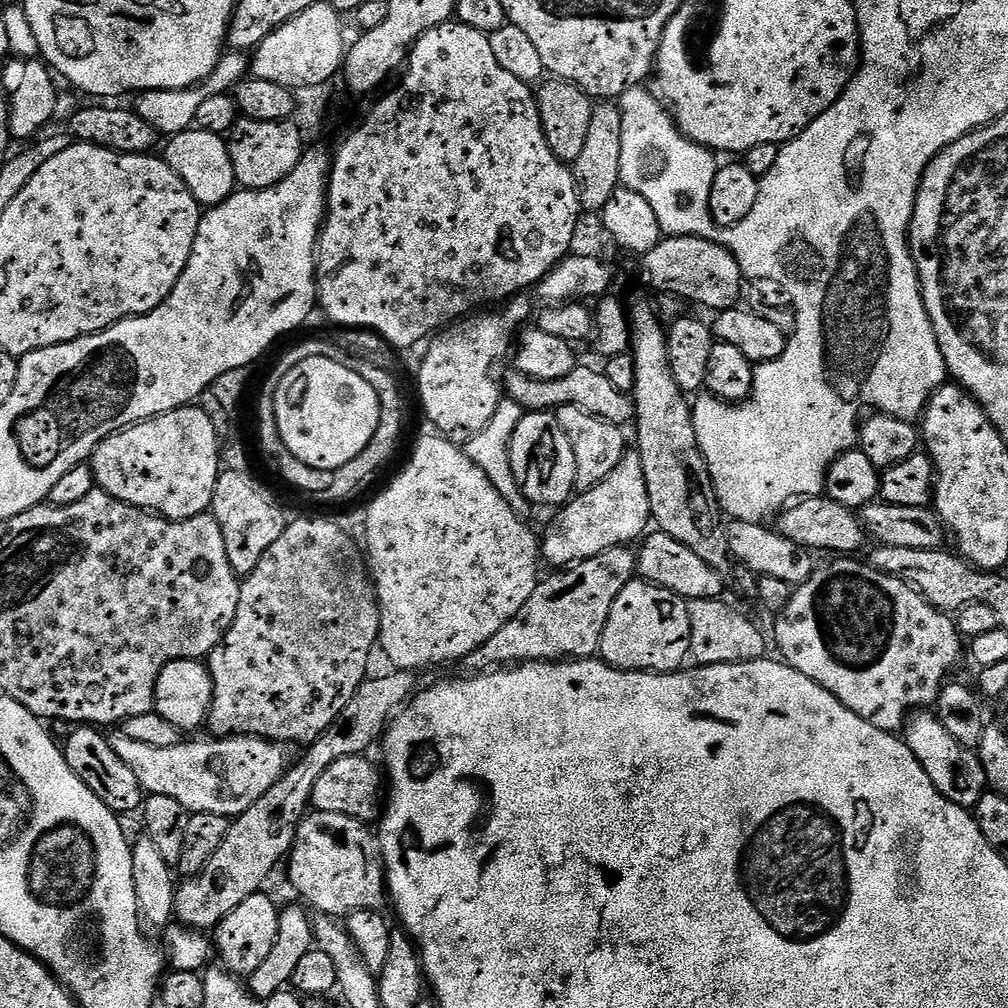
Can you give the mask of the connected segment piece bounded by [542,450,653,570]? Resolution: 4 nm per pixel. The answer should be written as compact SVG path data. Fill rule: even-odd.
M625 451L622 462L610 470L601 484L573 495L555 514L548 533L542 536L542 556L556 570L594 558L594 554L602 554L607 548L628 546L633 543L631 540L639 541L649 531L648 524L650 526L653 519L639 451Z

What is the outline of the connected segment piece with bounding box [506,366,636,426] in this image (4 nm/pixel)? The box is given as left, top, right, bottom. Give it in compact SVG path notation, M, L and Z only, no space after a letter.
M577 366L570 370L570 374L566 374L566 378L558 378L554 382L523 376L515 370L509 372L508 384L506 380L507 399L518 402L529 412L551 412L562 406L579 404L582 410L601 416L606 422L621 426L631 425L636 415L633 397L627 392L618 390L618 386L614 386L614 382L610 382L610 378L606 378L599 367Z

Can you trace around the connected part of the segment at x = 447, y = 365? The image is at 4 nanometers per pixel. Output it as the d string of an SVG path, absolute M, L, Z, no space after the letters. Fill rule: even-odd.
M513 296L501 312L488 310L485 316L469 315L441 331L427 345L428 353L420 364L420 404L439 435L453 442L467 442L494 418L494 410L502 399L502 384L496 381L496 371L507 356L509 359L514 337L534 316L534 308L532 312L526 297Z

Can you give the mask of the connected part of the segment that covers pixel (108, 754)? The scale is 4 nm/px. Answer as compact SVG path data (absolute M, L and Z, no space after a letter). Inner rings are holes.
M80 726L72 731L62 744L66 762L70 770L74 770L74 774L78 774L78 778L82 778L82 782L86 782L94 794L98 794L100 801L110 811L117 814L135 813L143 805L146 793L138 778L134 778L134 770L130 770L130 766L126 766L126 762L122 762L122 758L112 749L111 739L100 732L103 731L96 726Z

